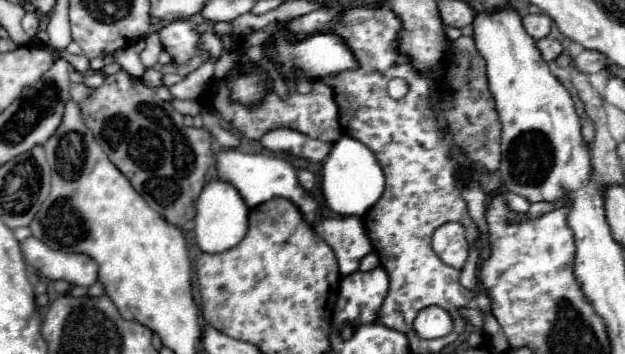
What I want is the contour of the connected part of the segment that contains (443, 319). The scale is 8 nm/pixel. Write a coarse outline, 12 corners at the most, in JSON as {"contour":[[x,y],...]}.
{"contour":[[444,308],[418,312],[412,328],[420,338],[442,338],[454,326]]}

